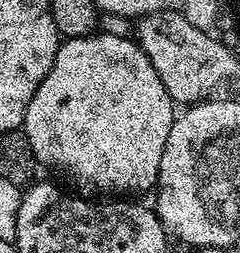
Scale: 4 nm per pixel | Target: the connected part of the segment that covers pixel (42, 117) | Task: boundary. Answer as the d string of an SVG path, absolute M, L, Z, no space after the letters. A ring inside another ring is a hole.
M95 31L89 37L68 37L59 44L56 59L52 63L48 75L44 75L44 83L40 83L40 87L36 87L36 95L32 95L32 103L28 103L24 132L34 152L35 162L39 166L47 165L48 168L63 173L78 188L75 190L81 191L83 194L138 195L134 193L146 193L149 189L151 192L158 183L160 159L164 155L164 143L168 143L168 131L172 131L176 106L168 95L168 91L164 91L164 83L160 83L160 75L156 71L156 67L152 67L148 55L137 40L130 38L129 41L126 37L117 37L114 33L102 32Z

